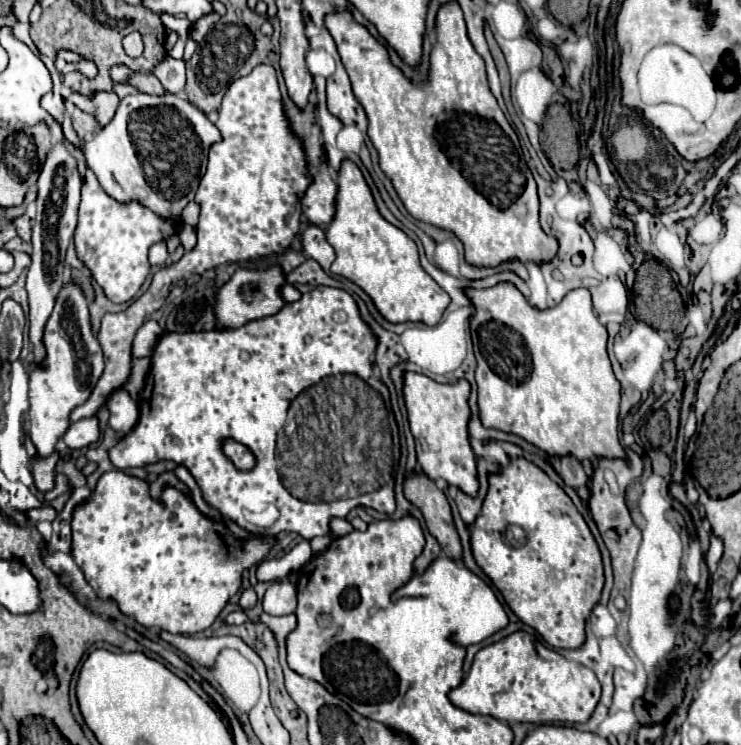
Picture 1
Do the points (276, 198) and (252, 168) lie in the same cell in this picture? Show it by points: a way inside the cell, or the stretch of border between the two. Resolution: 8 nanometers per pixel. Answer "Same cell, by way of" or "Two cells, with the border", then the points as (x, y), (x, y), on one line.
Same cell, by way of (271, 192), (268, 159)

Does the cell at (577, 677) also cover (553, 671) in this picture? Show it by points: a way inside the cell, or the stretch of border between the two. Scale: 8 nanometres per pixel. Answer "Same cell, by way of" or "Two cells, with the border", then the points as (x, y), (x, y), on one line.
Same cell, by way of (572, 666)

